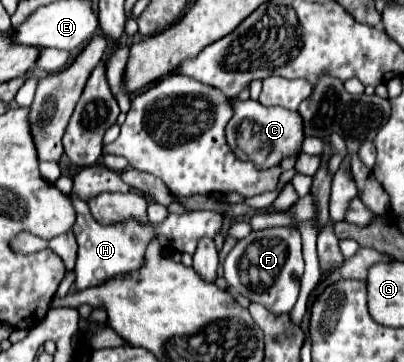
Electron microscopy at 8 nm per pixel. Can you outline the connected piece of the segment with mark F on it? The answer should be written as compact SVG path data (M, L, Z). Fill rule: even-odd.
M266 228L242 238L224 260L224 278L232 294L242 294L250 302L262 304L272 314L290 314L298 300L304 258L300 252L300 232L296 228Z

